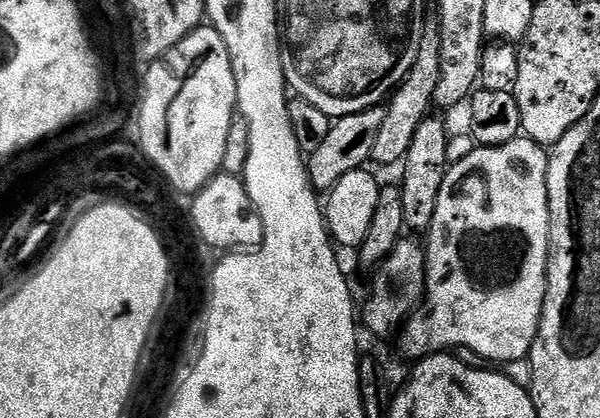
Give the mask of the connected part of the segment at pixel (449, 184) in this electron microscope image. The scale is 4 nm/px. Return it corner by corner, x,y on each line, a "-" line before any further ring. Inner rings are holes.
525,135
503,145
474,147
467,157
451,164
446,170
446,178
440,187
438,206
433,223
428,230
430,242
426,245
426,269
424,268
424,300
410,314
402,333
402,349
413,359
429,357
443,351
467,349
480,355
488,363
524,361
530,356
530,349
538,334
538,324
542,318
542,308
546,302
546,272
550,266
550,200
548,199
548,167
550,159
547,150

